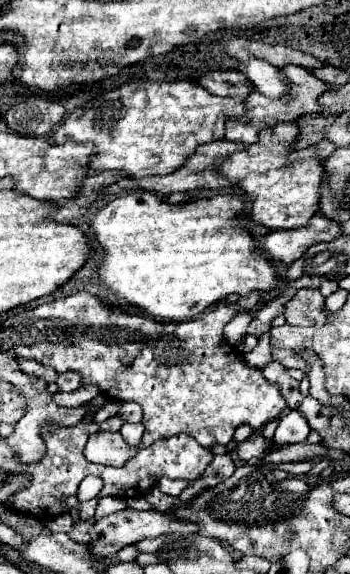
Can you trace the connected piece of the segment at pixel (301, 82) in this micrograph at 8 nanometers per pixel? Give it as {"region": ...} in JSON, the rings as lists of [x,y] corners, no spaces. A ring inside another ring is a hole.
{"region":[[[288,65],[288,67],[282,67],[286,69],[286,77],[292,81],[292,91],[290,95],[286,97],[280,97],[280,99],[270,99],[258,91],[252,91],[248,95],[248,99],[244,101],[246,109],[248,109],[248,123],[240,123],[240,121],[228,121],[226,123],[226,139],[228,141],[240,141],[244,145],[252,145],[258,141],[258,135],[262,129],[272,129],[276,123],[284,123],[284,121],[296,121],[298,117],[302,115],[308,115],[308,113],[320,113],[320,105],[318,105],[318,97],[320,93],[332,89],[328,83],[316,79],[310,71],[306,71],[304,67],[294,67],[294,65]]]}

